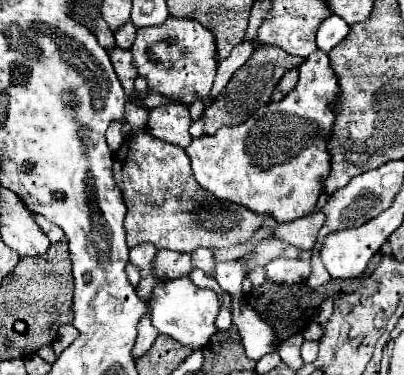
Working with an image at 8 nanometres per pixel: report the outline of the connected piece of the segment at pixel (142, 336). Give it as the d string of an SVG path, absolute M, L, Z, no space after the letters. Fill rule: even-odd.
M145 314L145 318L141 318L141 322L137 324L137 342L133 346L133 358L141 358L149 348L151 344L155 342L157 338L157 328L151 324L151 316Z

